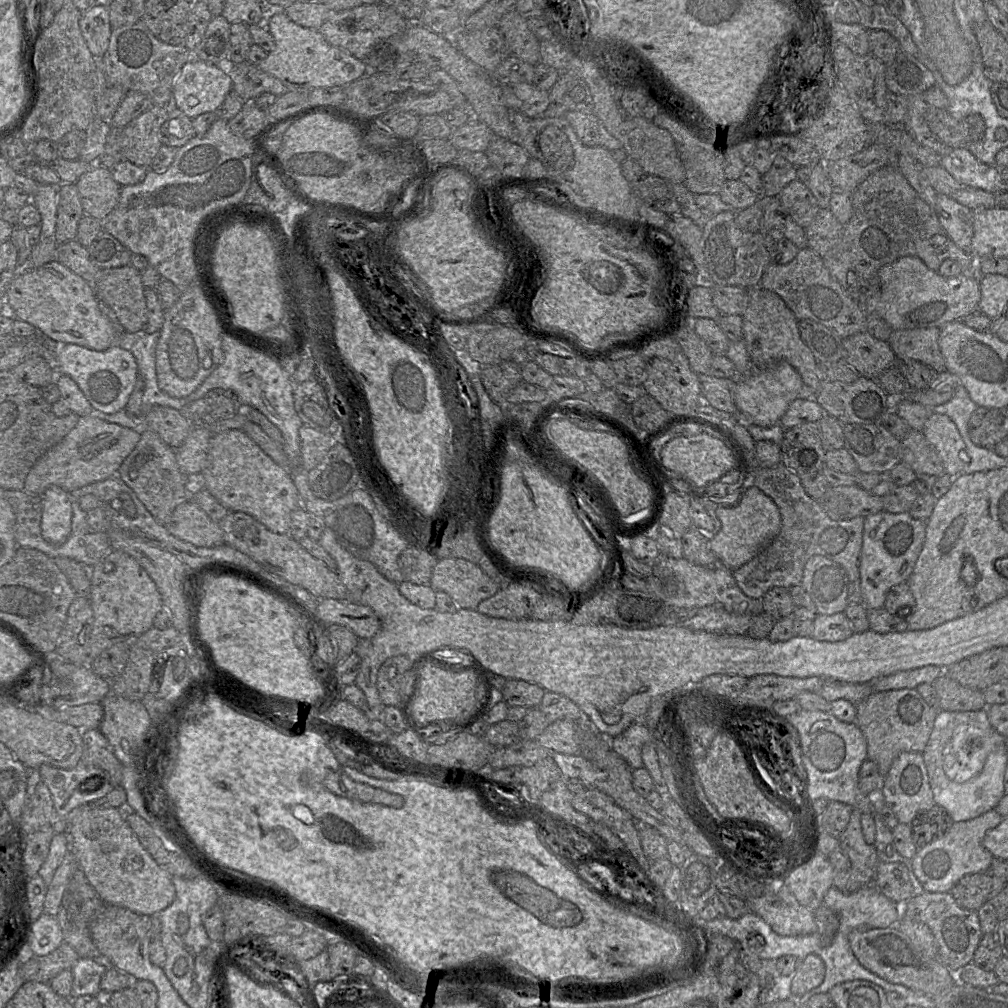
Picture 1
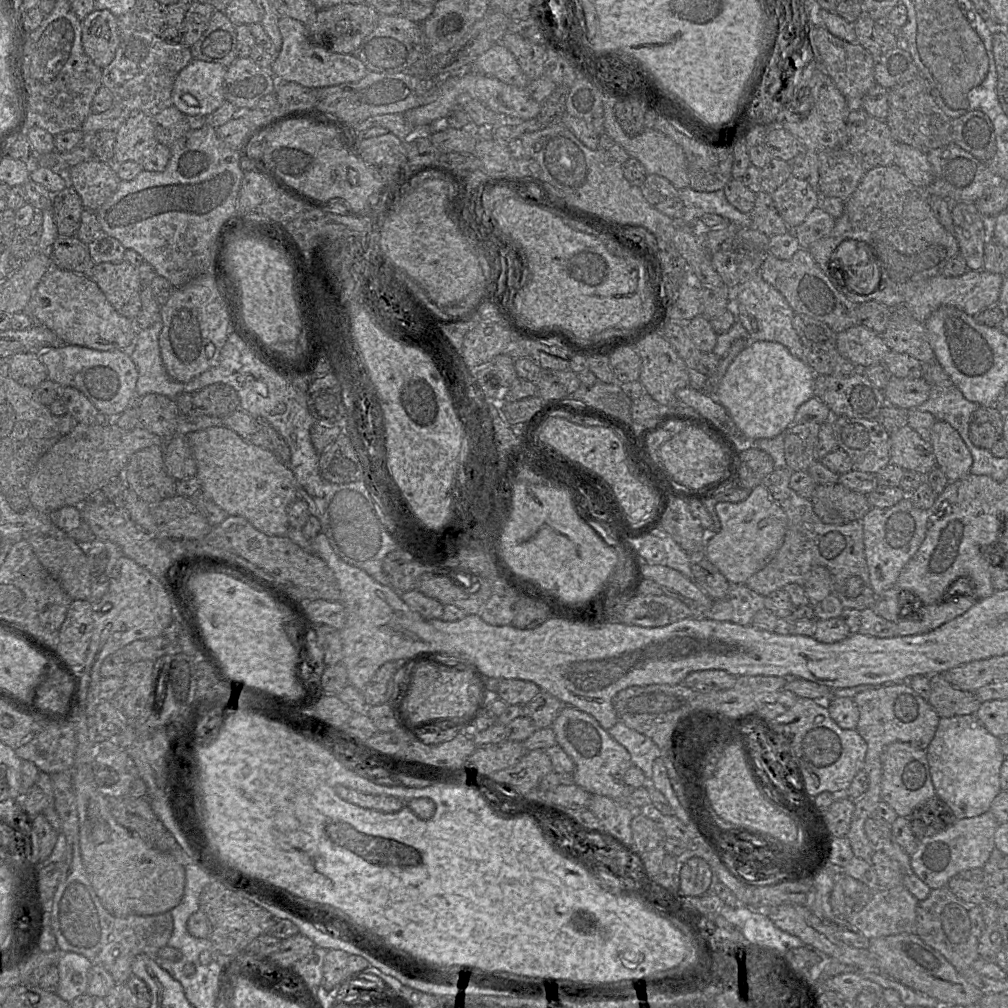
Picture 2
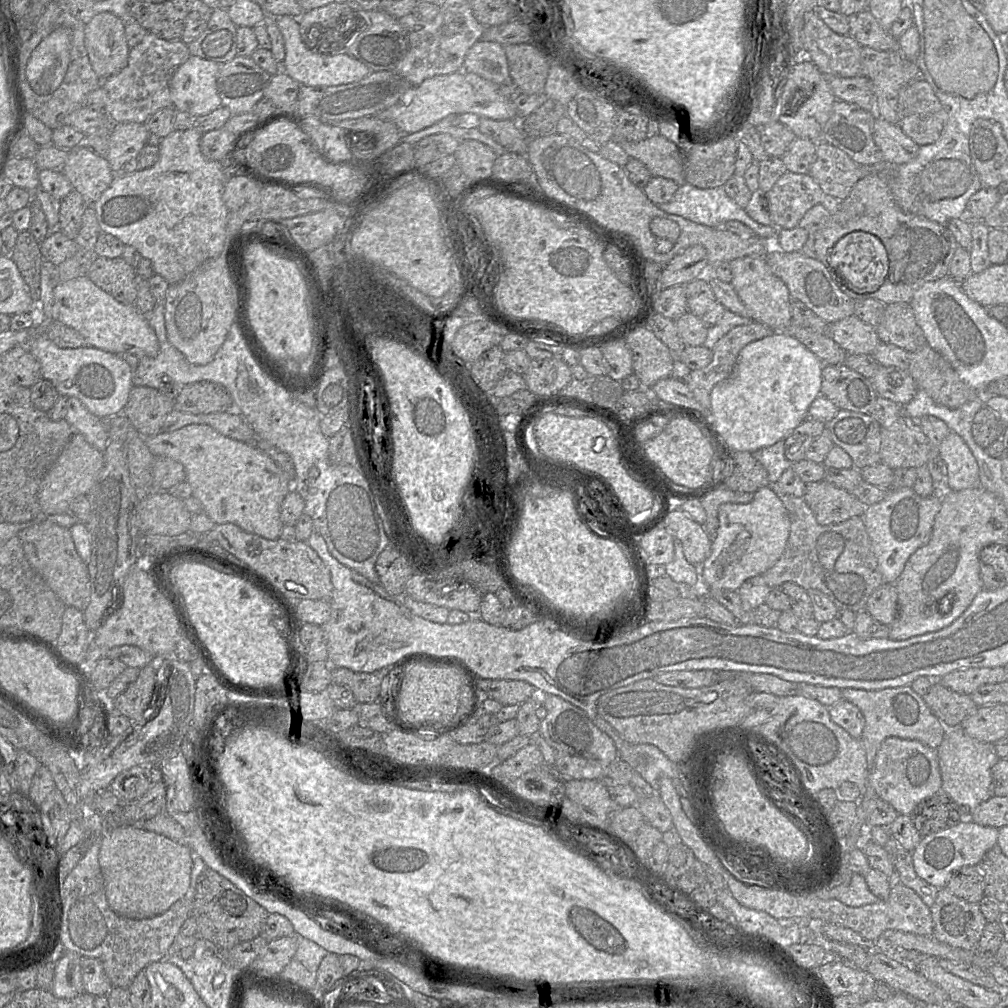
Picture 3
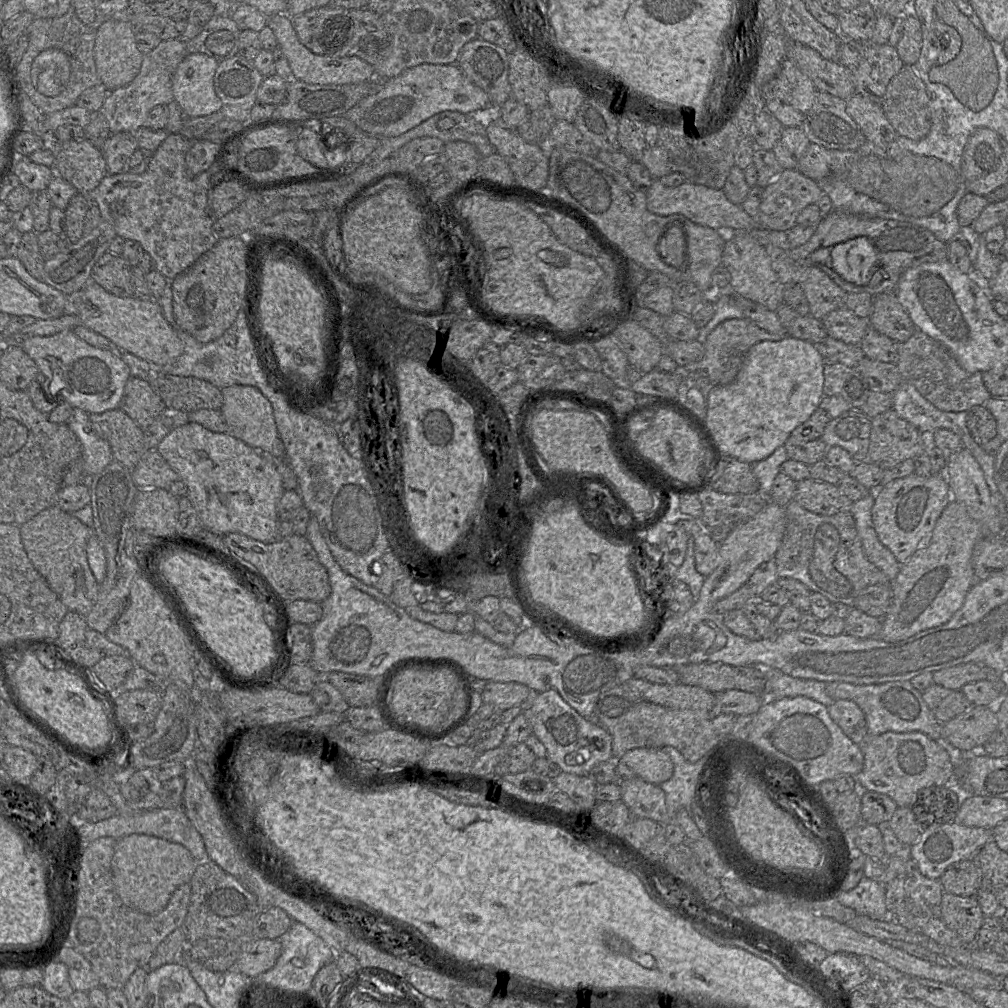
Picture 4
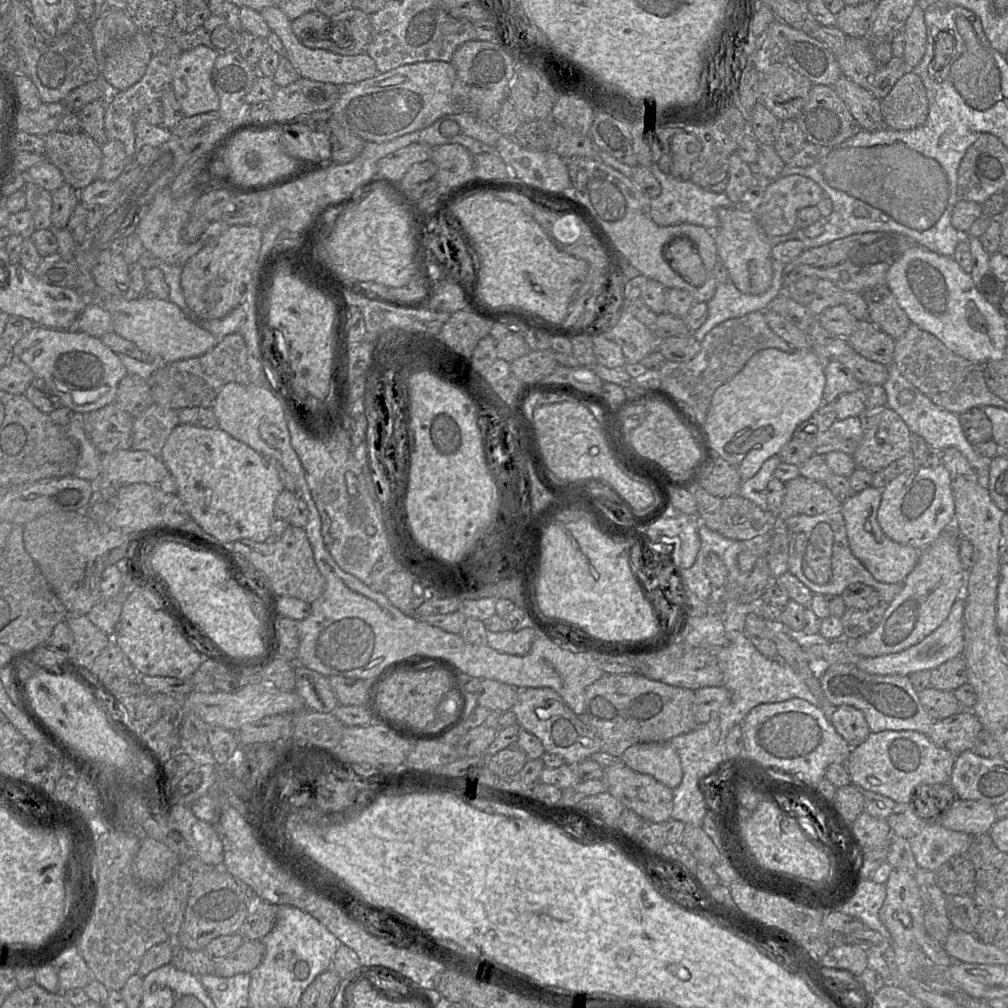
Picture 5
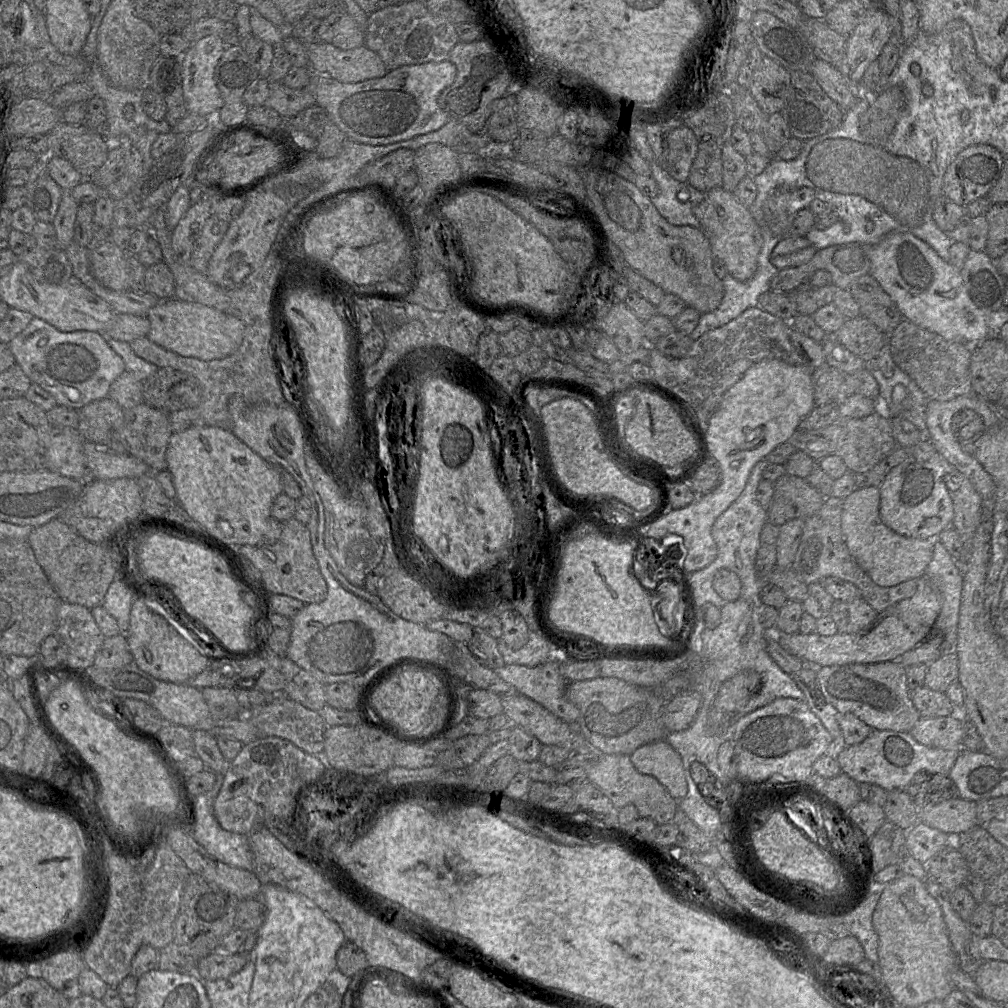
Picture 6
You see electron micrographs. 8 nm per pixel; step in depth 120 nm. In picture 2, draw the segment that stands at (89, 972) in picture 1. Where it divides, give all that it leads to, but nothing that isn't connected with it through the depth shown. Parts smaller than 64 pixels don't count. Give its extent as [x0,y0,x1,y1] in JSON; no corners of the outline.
[56,952,92,1002]

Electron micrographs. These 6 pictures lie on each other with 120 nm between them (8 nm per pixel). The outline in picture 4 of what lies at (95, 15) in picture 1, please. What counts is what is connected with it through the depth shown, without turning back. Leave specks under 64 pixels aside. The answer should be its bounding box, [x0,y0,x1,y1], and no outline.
[94,17,143,91]

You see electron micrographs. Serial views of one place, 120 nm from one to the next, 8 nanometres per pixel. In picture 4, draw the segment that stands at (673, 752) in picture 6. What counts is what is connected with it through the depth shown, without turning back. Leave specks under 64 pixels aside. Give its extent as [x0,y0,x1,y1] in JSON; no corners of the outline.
[620,748,674,785]

